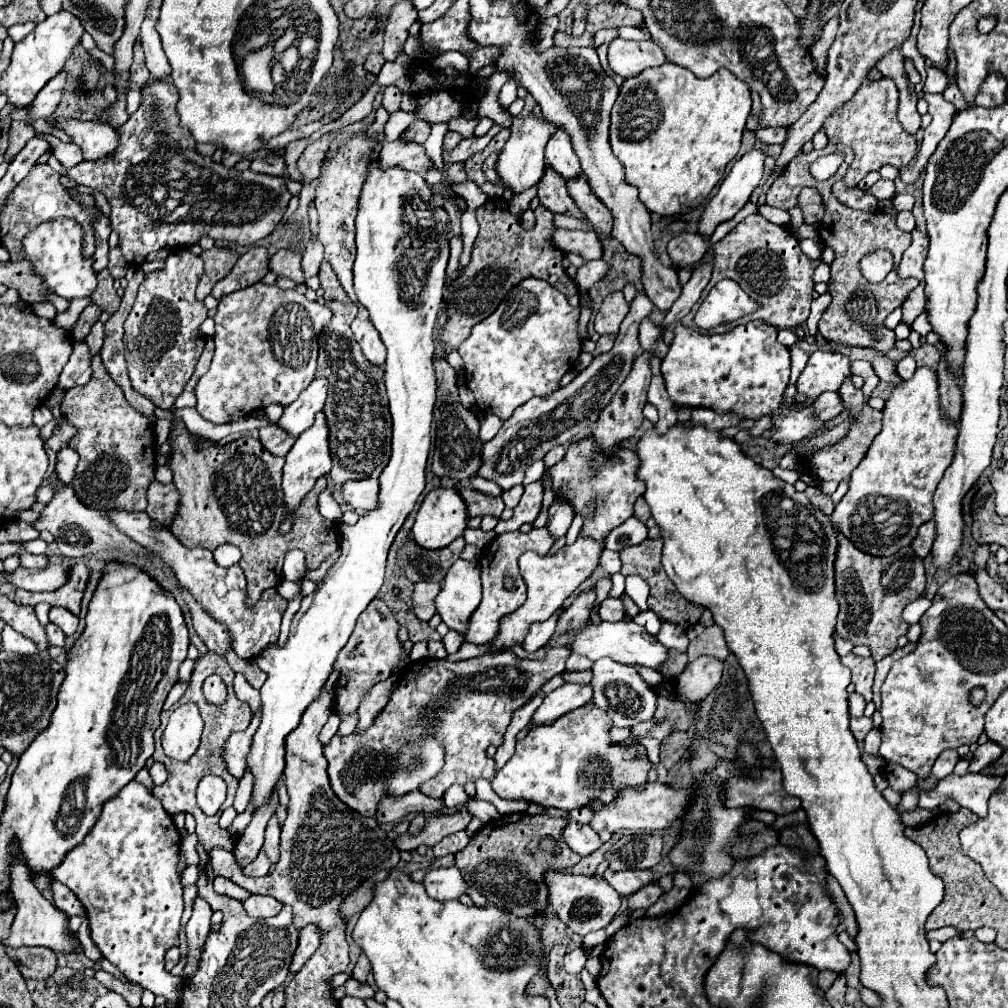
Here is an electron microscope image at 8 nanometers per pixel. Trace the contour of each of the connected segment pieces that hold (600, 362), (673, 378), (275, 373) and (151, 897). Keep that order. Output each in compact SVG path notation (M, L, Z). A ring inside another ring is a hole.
M637 294L627 318L621 324L621 332L615 340L615 346L611 352L601 354L593 358L591 366L579 372L567 386L559 388L557 392L545 396L545 398L533 398L503 424L499 434L485 442L483 446L483 464L479 468L481 478L489 478L497 482L503 490L509 490L513 484L523 482L525 468L541 460L553 446L569 442L577 432L583 428L589 428L597 422L597 416L601 410L611 402L627 374L631 372L633 360L637 354L641 354L641 344L639 344L639 324L643 318L647 318L653 310L653 302L645 294Z
M751 320L747 324L739 324L725 334L703 334L683 324L675 326L675 338L665 356L665 366L661 362L661 374L665 378L665 388L669 398L679 408L711 408L715 412L735 412L745 420L759 420L761 416L771 416L771 440L781 444L795 444L803 438L825 430L825 422L819 420L813 412L813 406L795 408L793 404L785 404L785 388L789 384L791 374L790 352L779 344L777 330L763 320Z
M257 282L245 290L237 290L223 296L215 314L215 356L209 372L197 384L197 410L213 424L227 424L263 410L271 404L289 406L299 392L313 380L317 368L317 336L321 328L331 320L327 306L317 308L317 302L309 302L299 292L281 290L277 284L267 286Z
M133 780L129 788L123 788L117 798L105 804L101 818L93 826L93 832L89 832L89 836L83 840L83 844L73 848L73 852L69 852L69 856L51 872L51 876L65 884L83 904L91 928L91 938L101 950L103 958L115 964L135 984L151 990L155 996L165 996L175 1004L181 998L181 978L165 972L163 956L169 948L179 946L183 886L177 874L177 858L179 832L173 826L171 816L145 786Z

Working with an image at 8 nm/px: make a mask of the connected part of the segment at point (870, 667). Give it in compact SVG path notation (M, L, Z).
M853 652L841 658L841 664L847 666L853 672L853 684L855 692L861 694L867 702L871 702L871 686L873 686L873 676L875 676L875 662L871 658L859 658Z

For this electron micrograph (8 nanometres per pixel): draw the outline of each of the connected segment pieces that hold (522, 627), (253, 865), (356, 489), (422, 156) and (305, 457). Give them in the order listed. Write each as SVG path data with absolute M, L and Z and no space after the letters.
M579 534L571 546L565 546L555 554L539 556L537 552L525 552L519 558L519 570L521 570L521 576L527 584L527 600L517 612L513 612L513 614L505 616L505 620L501 620L501 628L497 634L499 646L511 646L515 642L521 642L533 622L543 622L557 608L561 608L565 598L571 596L571 592L581 582L585 582L593 574L593 570L599 566L599 558L601 558L603 548L605 548L605 540L599 542L589 536Z
M260 850L256 859L243 867L243 872L251 877L264 877L269 874L271 863L266 854Z
M351 480L343 484L343 498L355 510L375 510L379 508L379 480Z
M399 140L397 142L387 142L383 146L383 150L377 154L377 162L381 168L403 168L403 170L411 170L411 172L417 172L421 176L427 174L429 166L433 164L423 146L421 144L401 144Z
M323 412L317 414L315 424L299 434L297 442L285 456L285 466L283 466L283 492L285 492L285 504L289 510L299 508L301 498L315 486L317 478L327 476L331 472L331 452L329 452L329 426L327 418Z

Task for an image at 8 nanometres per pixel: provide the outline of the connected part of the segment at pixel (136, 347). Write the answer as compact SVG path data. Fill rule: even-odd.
M189 250L169 254L163 270L145 274L135 306L125 320L125 358L131 384L163 410L173 406L175 398L193 376L195 364L205 346L205 334L199 326L207 318L207 308L195 298L201 274L201 256L195 256Z

